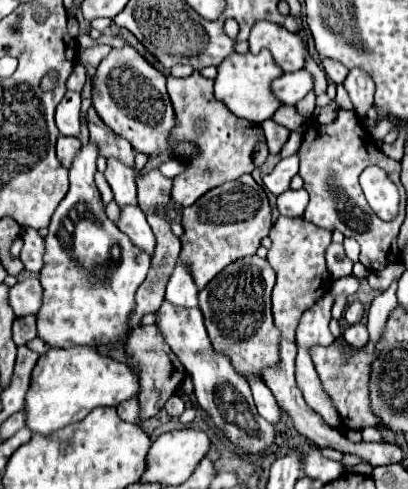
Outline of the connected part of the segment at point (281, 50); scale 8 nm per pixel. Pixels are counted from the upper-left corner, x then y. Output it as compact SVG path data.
M268 20L256 22L252 26L248 44L250 44L252 54L258 54L262 48L270 50L276 64L284 72L296 72L304 68L306 46L302 38L294 32L288 32L286 28L280 28L278 24L272 24Z

